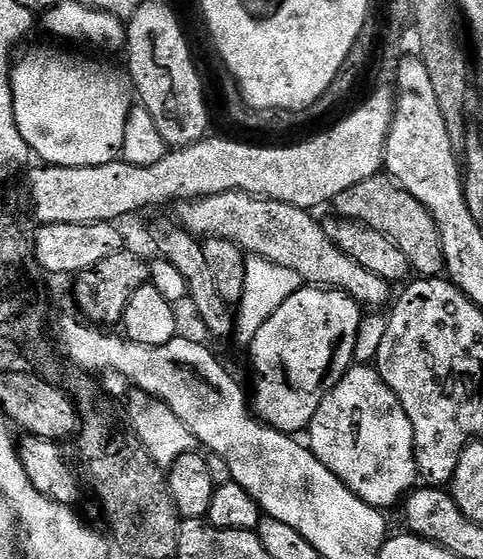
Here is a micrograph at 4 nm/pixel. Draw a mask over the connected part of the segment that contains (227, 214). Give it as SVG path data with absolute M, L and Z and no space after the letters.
M241 190L192 198L181 203L177 210L177 221L191 234L235 242L247 255L267 258L272 260L272 264L292 268L303 283L343 290L366 308L382 308L386 301L391 301L391 283L368 272L368 268L360 268L356 260L336 248L336 244L328 240L322 222L314 219L311 211L301 210L292 204L272 202L269 198L255 198L253 194L244 194Z

